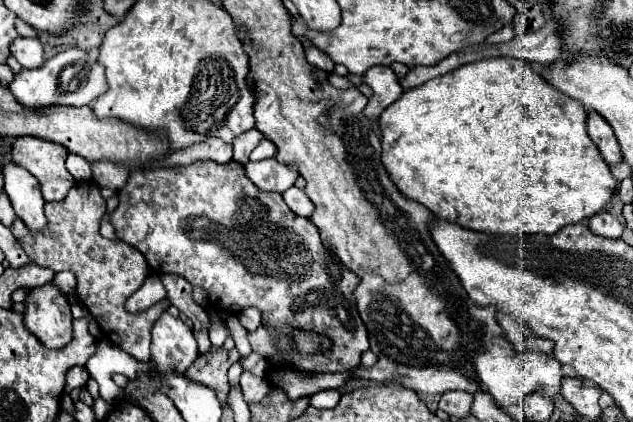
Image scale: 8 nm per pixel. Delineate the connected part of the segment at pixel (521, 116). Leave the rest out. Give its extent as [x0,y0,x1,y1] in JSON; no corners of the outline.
[379,57,617,235]

